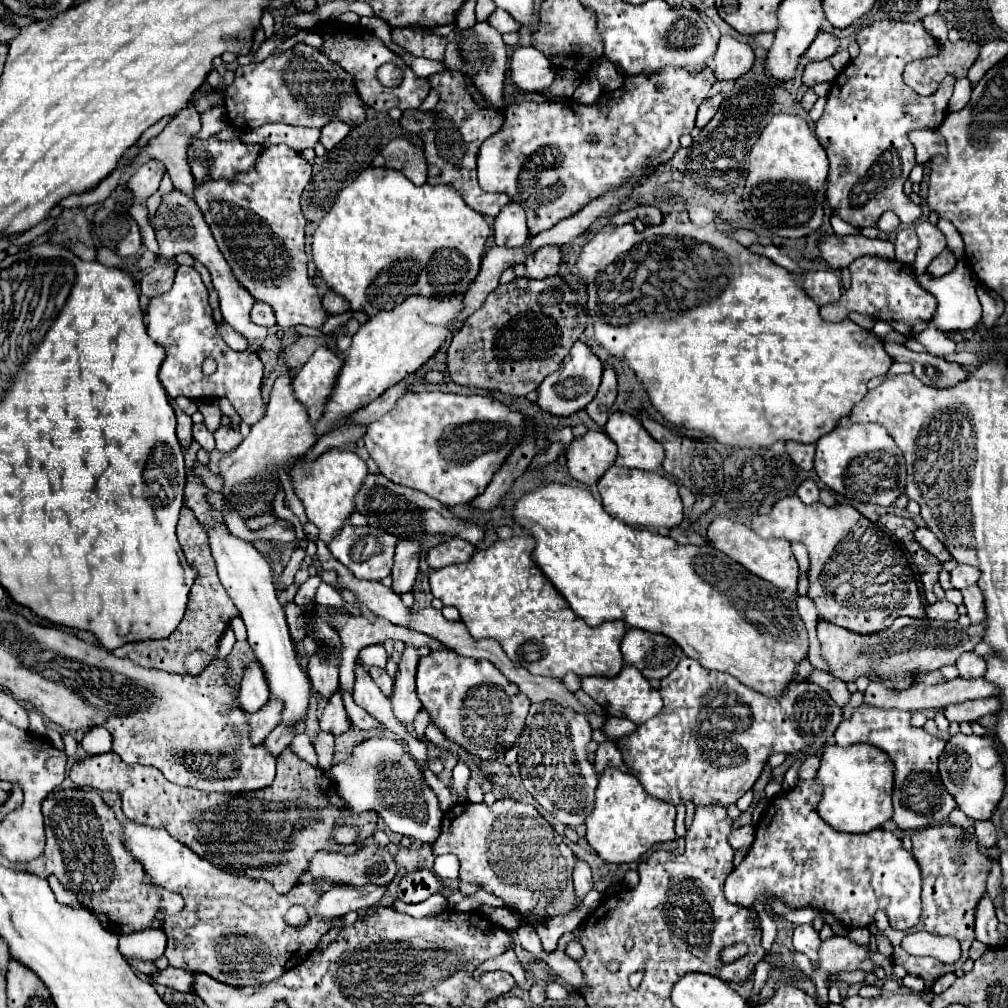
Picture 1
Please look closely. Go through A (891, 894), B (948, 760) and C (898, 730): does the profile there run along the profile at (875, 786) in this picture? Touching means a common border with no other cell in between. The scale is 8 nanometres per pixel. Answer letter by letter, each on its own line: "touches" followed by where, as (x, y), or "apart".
A: touches (830, 825)
B: apart
C: touches (884, 754)

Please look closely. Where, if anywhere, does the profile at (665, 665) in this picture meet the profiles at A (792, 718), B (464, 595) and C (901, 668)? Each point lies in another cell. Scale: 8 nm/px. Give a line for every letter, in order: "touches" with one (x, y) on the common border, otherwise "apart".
A: touches (672, 669)
B: touches (619, 647)
C: apart

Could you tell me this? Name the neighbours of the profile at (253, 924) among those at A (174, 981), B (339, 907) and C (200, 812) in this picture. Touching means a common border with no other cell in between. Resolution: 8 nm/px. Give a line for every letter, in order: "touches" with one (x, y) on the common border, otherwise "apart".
A: touches (182, 969)
B: touches (317, 914)
C: touches (210, 861)

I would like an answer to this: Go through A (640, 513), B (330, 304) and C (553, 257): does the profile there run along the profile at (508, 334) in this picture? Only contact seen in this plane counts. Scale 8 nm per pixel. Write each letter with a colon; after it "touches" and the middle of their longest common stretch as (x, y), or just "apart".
A: apart
B: apart
C: touches (539, 279)

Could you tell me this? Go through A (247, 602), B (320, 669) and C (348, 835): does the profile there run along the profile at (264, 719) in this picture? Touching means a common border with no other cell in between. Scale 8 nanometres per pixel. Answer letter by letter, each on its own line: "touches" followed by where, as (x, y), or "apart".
A: touches (281, 707)
B: apart
C: apart

